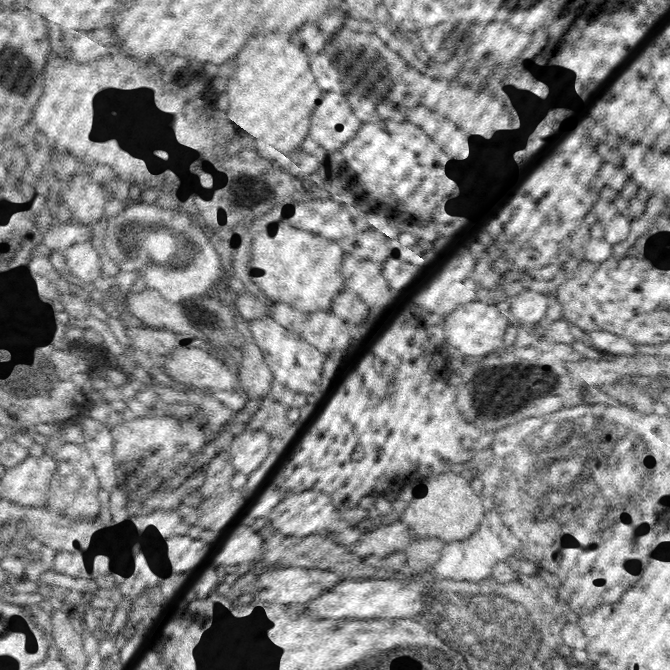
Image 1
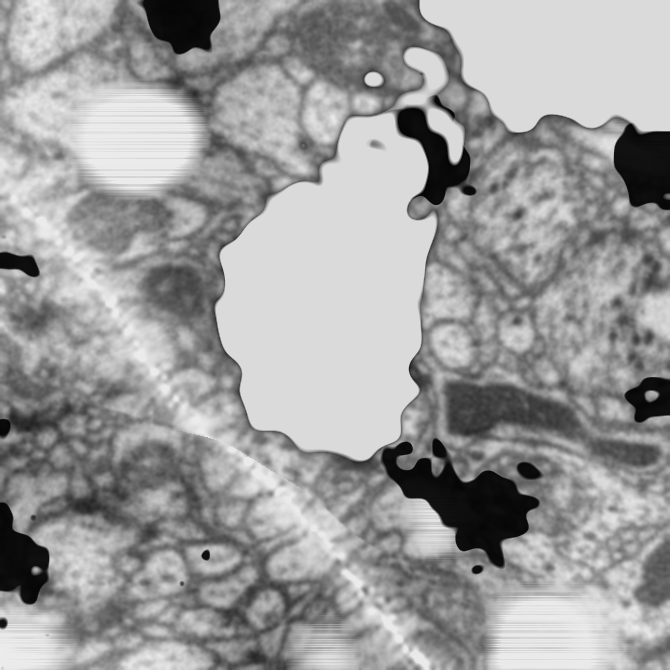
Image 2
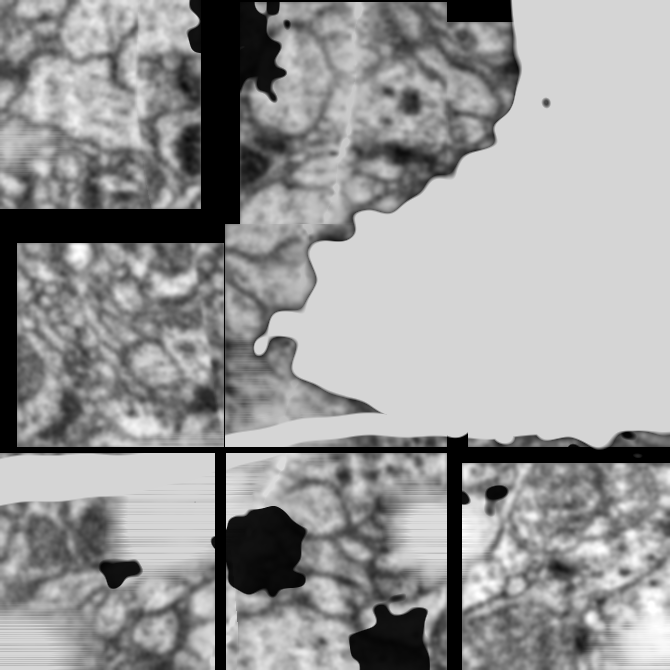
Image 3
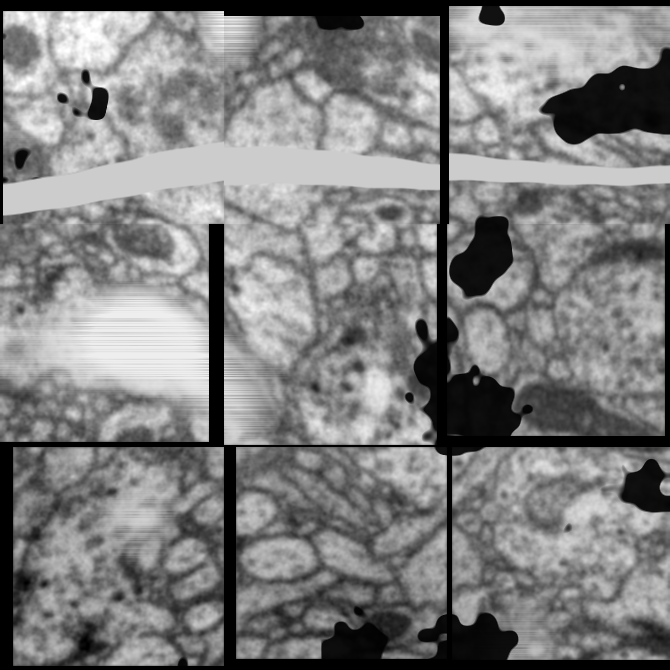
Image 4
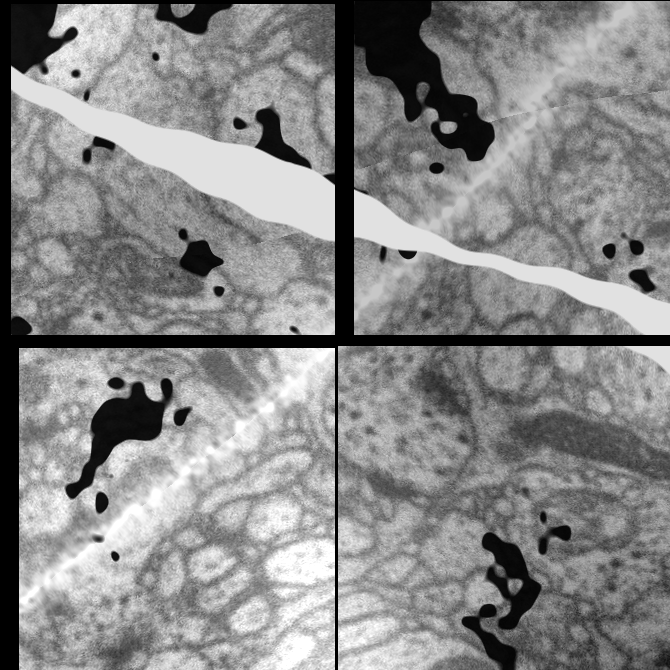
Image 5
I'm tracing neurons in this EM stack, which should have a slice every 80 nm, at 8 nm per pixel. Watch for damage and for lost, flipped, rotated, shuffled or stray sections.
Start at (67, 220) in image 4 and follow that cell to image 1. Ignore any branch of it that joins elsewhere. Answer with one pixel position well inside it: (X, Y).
(85, 266)

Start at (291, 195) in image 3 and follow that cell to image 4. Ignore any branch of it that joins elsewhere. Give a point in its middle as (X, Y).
(273, 306)

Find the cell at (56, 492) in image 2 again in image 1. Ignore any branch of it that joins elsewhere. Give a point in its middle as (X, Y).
(27, 485)

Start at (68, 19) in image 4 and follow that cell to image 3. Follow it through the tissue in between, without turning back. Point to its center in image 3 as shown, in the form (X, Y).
(115, 1)

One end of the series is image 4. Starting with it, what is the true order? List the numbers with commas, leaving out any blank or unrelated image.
4, 5, 2, 1, 3

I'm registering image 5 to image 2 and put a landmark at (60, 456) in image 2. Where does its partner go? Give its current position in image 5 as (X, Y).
(53, 480)

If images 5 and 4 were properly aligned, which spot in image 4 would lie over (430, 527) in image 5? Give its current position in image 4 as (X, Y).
(420, 543)

